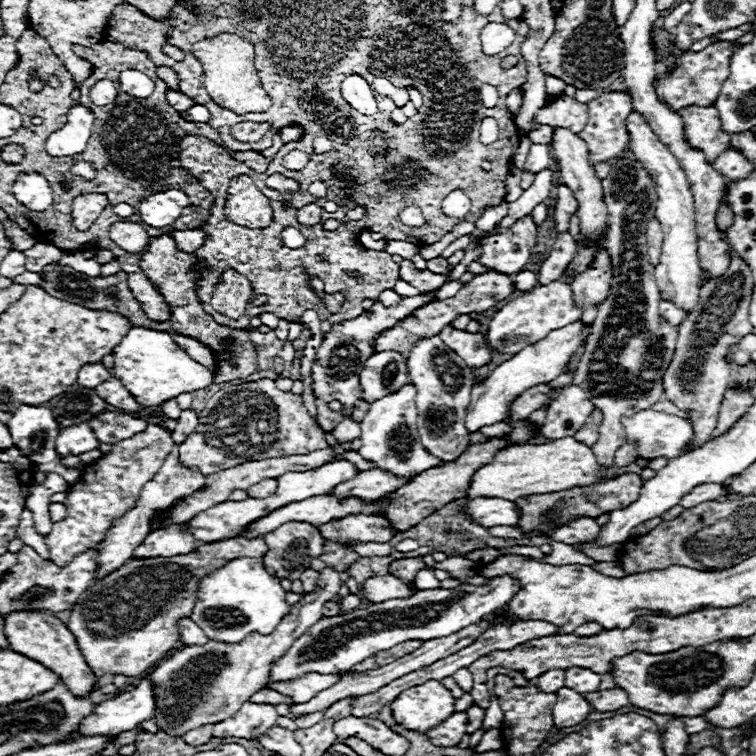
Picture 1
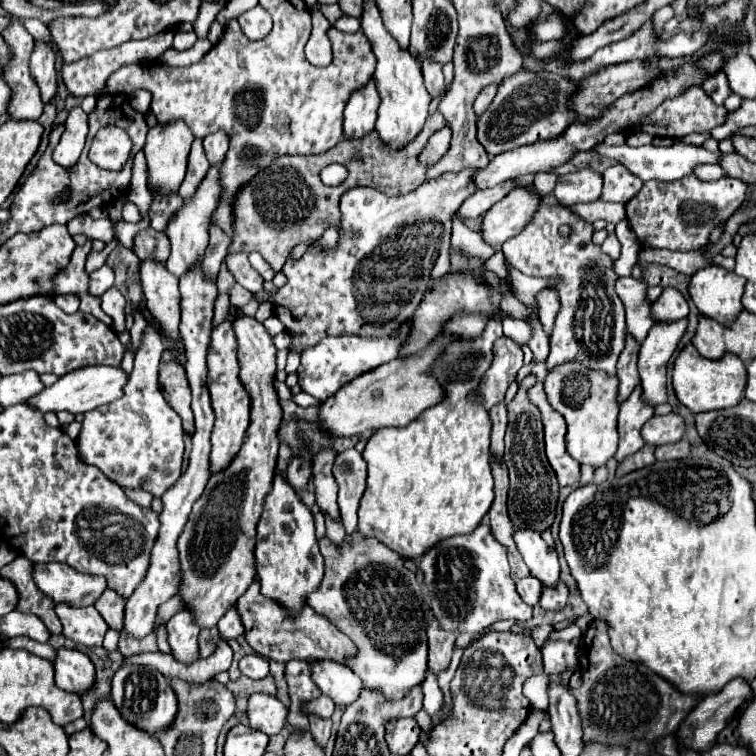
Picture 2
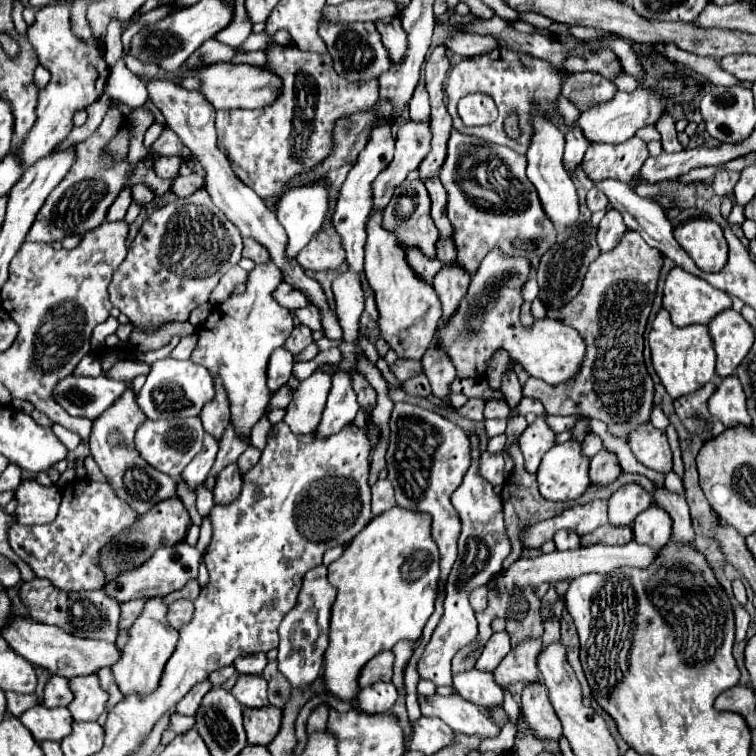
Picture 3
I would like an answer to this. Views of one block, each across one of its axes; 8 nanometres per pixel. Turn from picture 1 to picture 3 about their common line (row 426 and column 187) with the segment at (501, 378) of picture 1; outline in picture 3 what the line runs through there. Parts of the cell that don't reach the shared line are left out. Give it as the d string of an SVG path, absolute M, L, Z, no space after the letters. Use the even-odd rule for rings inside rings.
M206 432L202 452L182 472L182 478L190 484L190 488L196 488L198 484L202 484L206 480L206 476L210 474L210 468L216 460L216 454L218 454L218 440L214 440L214 436L210 436Z

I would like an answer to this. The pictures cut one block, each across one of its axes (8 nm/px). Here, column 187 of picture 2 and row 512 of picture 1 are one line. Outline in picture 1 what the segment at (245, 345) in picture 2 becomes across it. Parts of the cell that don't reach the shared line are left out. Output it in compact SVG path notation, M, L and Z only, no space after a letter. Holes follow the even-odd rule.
M626 472L622 476L616 476L612 480L606 482L596 482L592 486L582 486L582 488L570 488L570 490L562 490L562 492L550 492L550 494L532 494L532 496L524 496L516 500L516 506L522 510L522 520L520 520L520 528L530 532L530 530L542 530L548 532L552 526L564 524L576 516L600 516L604 512L612 512L612 510L620 510L626 508L628 504L632 504L642 488L642 478L634 472Z

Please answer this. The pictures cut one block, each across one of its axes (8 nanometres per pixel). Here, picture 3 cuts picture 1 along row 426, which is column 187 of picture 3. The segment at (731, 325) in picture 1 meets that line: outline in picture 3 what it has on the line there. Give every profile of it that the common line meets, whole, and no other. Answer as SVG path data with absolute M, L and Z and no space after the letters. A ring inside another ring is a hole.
M204 680L204 682L196 684L196 686L194 686L194 688L192 688L192 690L178 702L176 712L178 712L178 714L186 714L186 716L194 716L194 712L198 710L202 698L206 696L206 692L208 692L210 688L212 688L210 680Z

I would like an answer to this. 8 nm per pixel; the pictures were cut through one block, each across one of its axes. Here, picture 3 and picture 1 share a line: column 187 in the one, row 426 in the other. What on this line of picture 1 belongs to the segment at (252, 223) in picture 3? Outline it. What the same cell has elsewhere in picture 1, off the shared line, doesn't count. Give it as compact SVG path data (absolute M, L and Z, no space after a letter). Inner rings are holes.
M102 412L100 416L92 418L88 426L92 428L100 444L116 444L118 440L142 432L148 426L148 422L144 418L134 418L126 412Z

